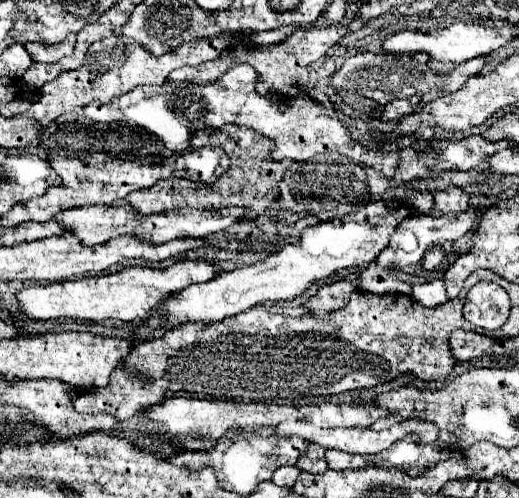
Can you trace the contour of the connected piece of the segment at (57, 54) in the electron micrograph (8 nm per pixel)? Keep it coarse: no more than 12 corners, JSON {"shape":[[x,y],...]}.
{"shape":[[75,35],[59,45],[27,43],[33,63],[57,63],[73,53]]}

